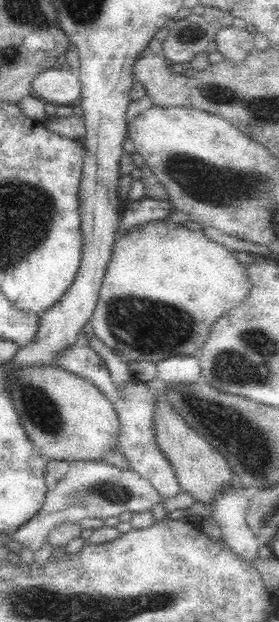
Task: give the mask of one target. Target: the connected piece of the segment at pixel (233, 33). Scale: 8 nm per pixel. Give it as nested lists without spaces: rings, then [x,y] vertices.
[[[227,26],[221,28],[215,34],[217,50],[224,56],[224,59],[242,63],[246,54],[253,48],[255,35],[247,29]]]

